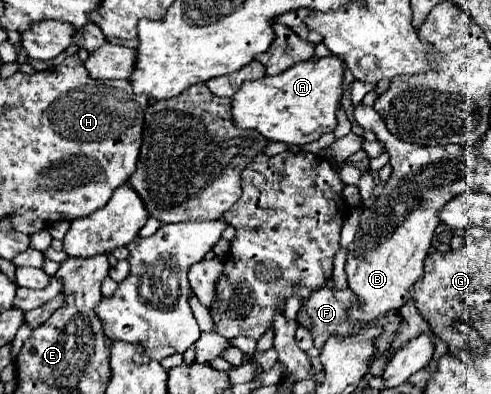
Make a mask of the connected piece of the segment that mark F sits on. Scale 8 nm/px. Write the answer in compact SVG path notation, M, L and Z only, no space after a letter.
M329 277L325 287L313 291L309 299L301 305L297 313L297 323L307 327L313 345L321 349L329 335L349 335L355 331L347 317L353 293L349 289L333 289L333 279Z

